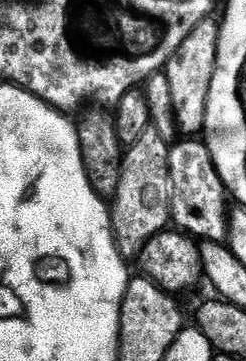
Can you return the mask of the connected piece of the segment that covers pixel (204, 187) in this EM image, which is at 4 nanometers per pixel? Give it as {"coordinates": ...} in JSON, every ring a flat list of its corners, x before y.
{"coordinates":[[201,140,178,141,169,151,169,167,173,185,172,225,194,239,224,243,229,237,229,220,225,210,227,191,208,146]]}

